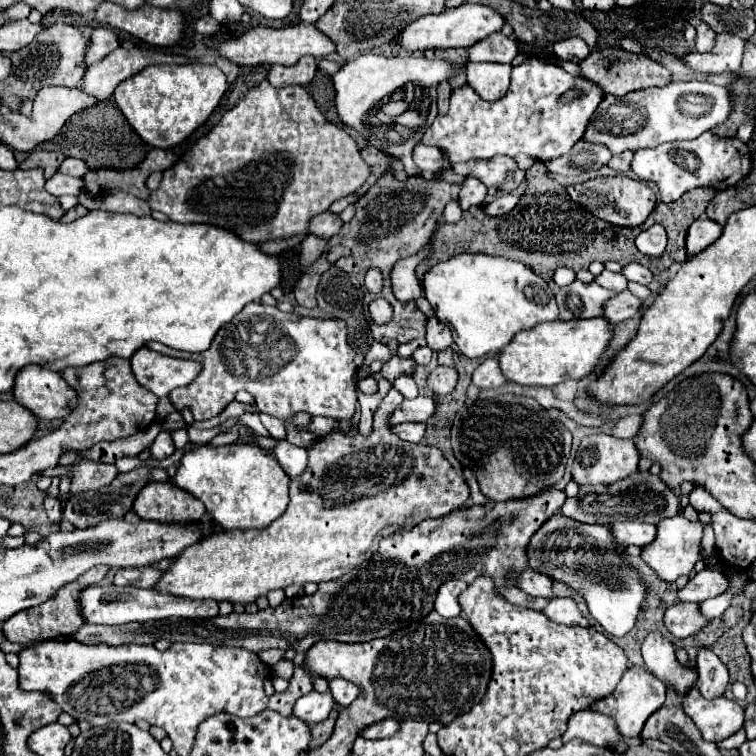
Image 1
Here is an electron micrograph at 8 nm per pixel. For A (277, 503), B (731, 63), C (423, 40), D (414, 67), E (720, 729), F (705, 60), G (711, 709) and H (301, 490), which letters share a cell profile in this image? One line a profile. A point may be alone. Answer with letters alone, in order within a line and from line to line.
A
B F
C
D
E G
H

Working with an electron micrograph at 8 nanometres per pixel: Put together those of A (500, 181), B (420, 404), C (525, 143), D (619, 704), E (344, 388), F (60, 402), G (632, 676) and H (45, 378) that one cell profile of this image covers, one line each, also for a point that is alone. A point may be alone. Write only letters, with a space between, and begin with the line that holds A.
A
B
C
D G
E
F H

